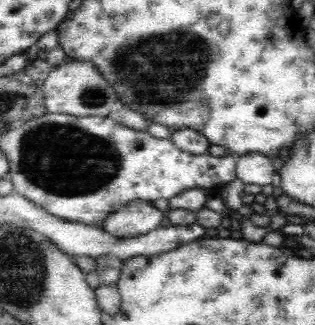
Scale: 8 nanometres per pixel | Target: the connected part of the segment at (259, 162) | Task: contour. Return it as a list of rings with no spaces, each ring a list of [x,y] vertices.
[[[251,152],[236,159],[237,178],[240,178],[244,184],[258,184],[261,187],[271,184],[275,172],[268,157]]]

